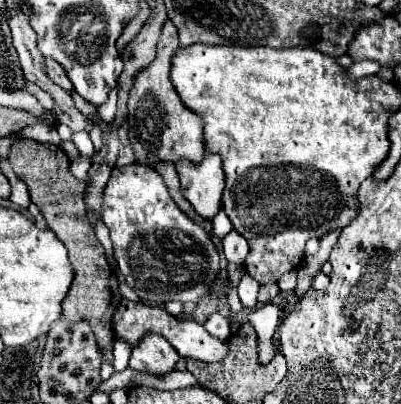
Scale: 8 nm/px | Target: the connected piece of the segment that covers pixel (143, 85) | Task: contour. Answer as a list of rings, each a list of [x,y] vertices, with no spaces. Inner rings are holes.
[[[164,22],[158,52],[154,62],[144,68],[130,90],[128,98],[128,134],[134,148],[134,164],[152,166],[156,162],[182,162],[188,160],[192,164],[200,164],[204,158],[204,140],[202,140],[202,120],[194,112],[190,112],[182,100],[178,98],[172,82],[170,82],[170,58],[178,50],[178,30],[172,22]]]

